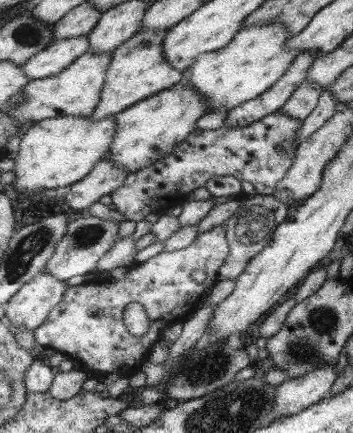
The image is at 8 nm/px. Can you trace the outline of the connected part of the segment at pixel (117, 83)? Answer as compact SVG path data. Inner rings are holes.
M144 27L112 51L113 63L109 66L103 97L97 109L93 110L90 119L99 120L120 114L143 99L152 98L153 95L172 89L176 83L183 81L183 71L173 67L165 56L165 38L168 35L169 29Z

